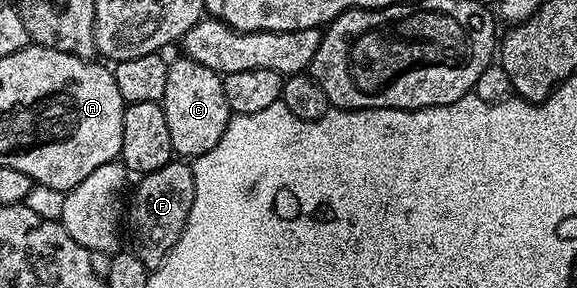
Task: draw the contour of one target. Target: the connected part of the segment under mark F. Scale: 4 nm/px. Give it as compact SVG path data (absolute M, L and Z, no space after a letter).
M174 159L159 167L159 171L144 174L138 181L141 182L134 189L132 186L127 201L127 229L133 232L137 258L145 264L146 269L152 271L161 266L171 247L175 247L179 235L183 235L193 202L193 166L184 160Z

